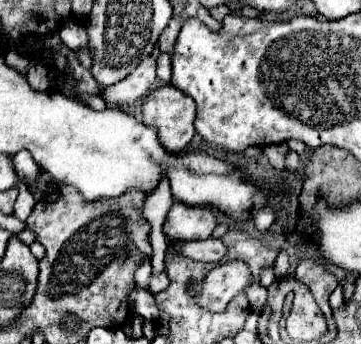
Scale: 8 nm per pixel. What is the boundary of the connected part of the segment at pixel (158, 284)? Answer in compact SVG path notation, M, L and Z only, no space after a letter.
M160 272L160 274L152 274L150 276L150 292L152 294L156 294L156 292L160 292L160 290L166 290L170 285L170 280L168 276L166 276L166 272Z

